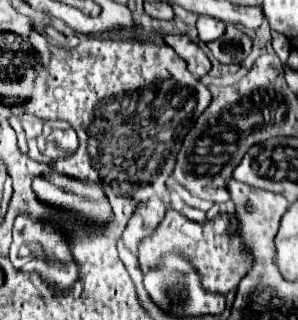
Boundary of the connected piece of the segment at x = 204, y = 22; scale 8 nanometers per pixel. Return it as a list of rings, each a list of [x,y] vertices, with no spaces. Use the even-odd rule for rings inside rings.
[[[199,16],[199,20],[197,20],[197,30],[199,30],[201,42],[217,40],[219,36],[223,36],[225,28],[227,28],[227,22],[217,20],[213,16]]]

